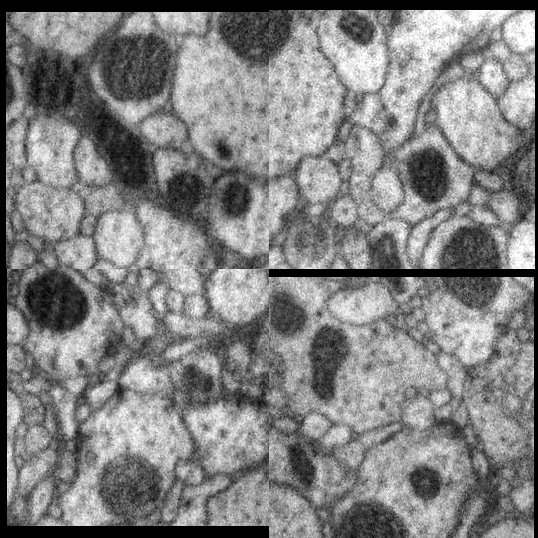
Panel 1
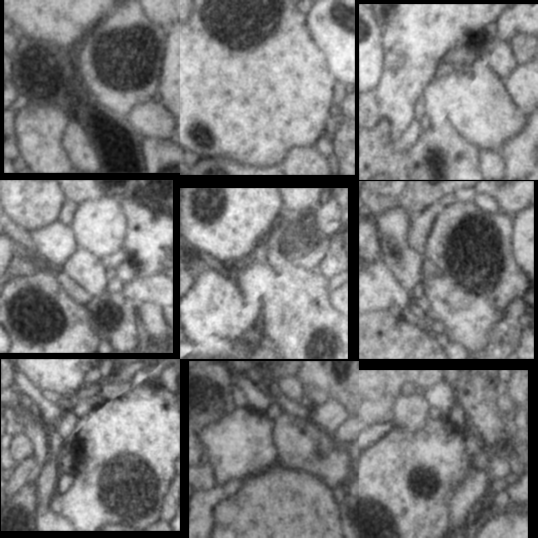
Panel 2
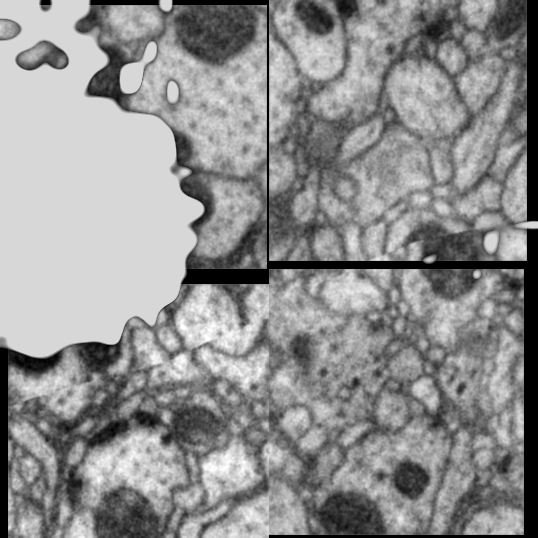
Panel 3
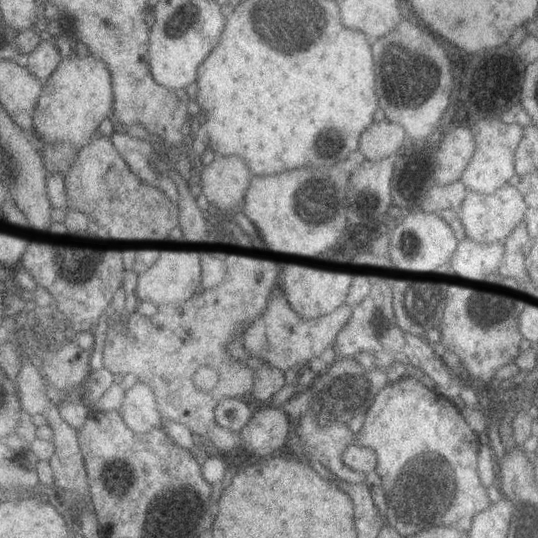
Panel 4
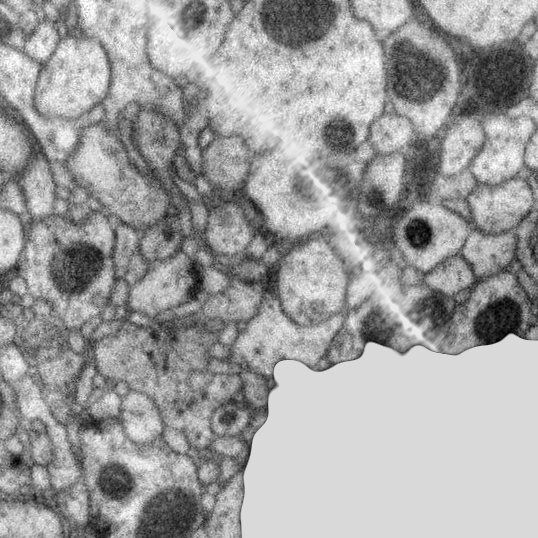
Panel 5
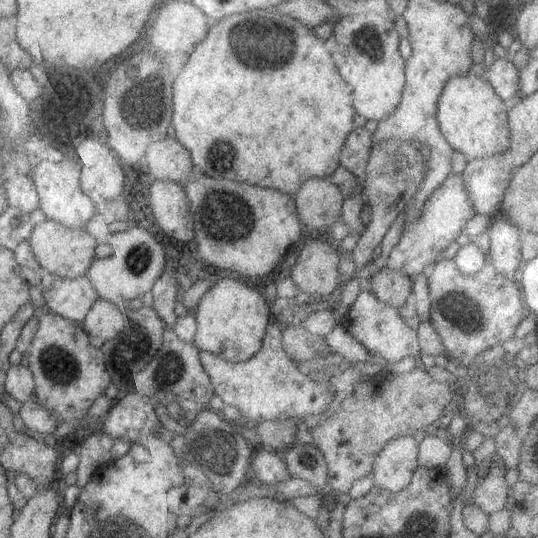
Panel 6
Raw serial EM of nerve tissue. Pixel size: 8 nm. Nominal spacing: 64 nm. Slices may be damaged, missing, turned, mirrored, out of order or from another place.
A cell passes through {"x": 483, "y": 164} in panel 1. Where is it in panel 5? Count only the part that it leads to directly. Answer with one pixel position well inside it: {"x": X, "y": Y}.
{"x": 76, "y": 78}

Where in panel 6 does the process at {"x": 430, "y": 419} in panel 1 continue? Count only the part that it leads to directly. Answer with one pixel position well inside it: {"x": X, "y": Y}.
{"x": 397, "y": 463}

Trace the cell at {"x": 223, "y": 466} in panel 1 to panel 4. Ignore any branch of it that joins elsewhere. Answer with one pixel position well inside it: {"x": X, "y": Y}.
{"x": 325, "y": 442}

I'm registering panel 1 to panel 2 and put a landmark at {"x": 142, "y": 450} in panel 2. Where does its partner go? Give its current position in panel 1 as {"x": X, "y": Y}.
{"x": 141, "y": 451}

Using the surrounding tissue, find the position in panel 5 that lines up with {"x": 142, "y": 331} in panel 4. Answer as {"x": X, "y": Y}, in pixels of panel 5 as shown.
{"x": 135, "y": 336}

